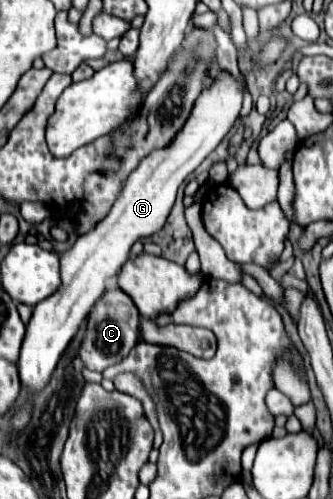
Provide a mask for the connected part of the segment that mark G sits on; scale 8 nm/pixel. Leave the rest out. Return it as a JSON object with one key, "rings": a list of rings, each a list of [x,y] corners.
{"rings":[[[219,70],[211,84],[197,96],[187,122],[175,134],[171,144],[153,150],[129,174],[127,184],[113,204],[111,214],[101,220],[91,232],[77,238],[77,242],[69,250],[59,252],[61,286],[55,294],[33,308],[31,322],[27,324],[27,336],[21,346],[17,368],[25,390],[37,394],[39,390],[43,390],[43,386],[47,386],[47,382],[51,380],[51,372],[59,362],[59,356],[77,334],[93,304],[103,294],[107,280],[111,280],[127,262],[133,242],[147,238],[163,228],[183,180],[217,148],[217,144],[229,134],[235,120],[239,118],[245,90],[245,78],[239,80],[227,70]]]}

